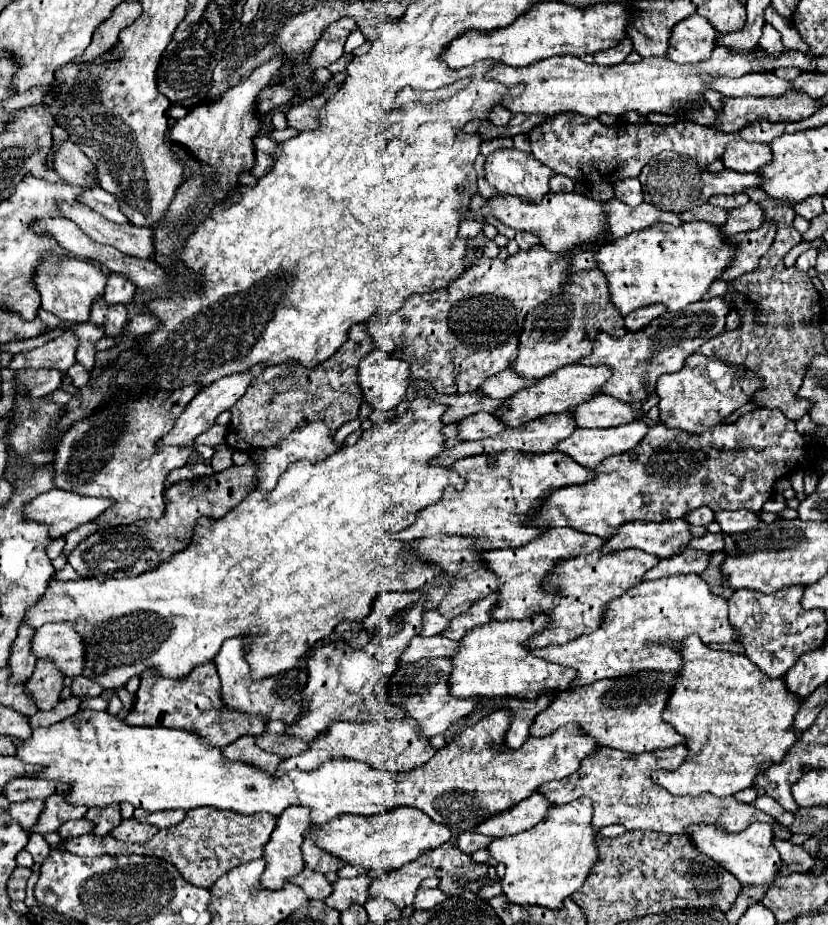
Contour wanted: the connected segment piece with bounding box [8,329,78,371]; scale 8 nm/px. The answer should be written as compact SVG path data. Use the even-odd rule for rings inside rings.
M66 329L64 335L48 341L46 345L32 349L32 351L24 351L24 353L16 353L8 365L8 369L58 369L58 371L68 371L74 363L76 363L76 349L78 349L78 339L76 335Z

